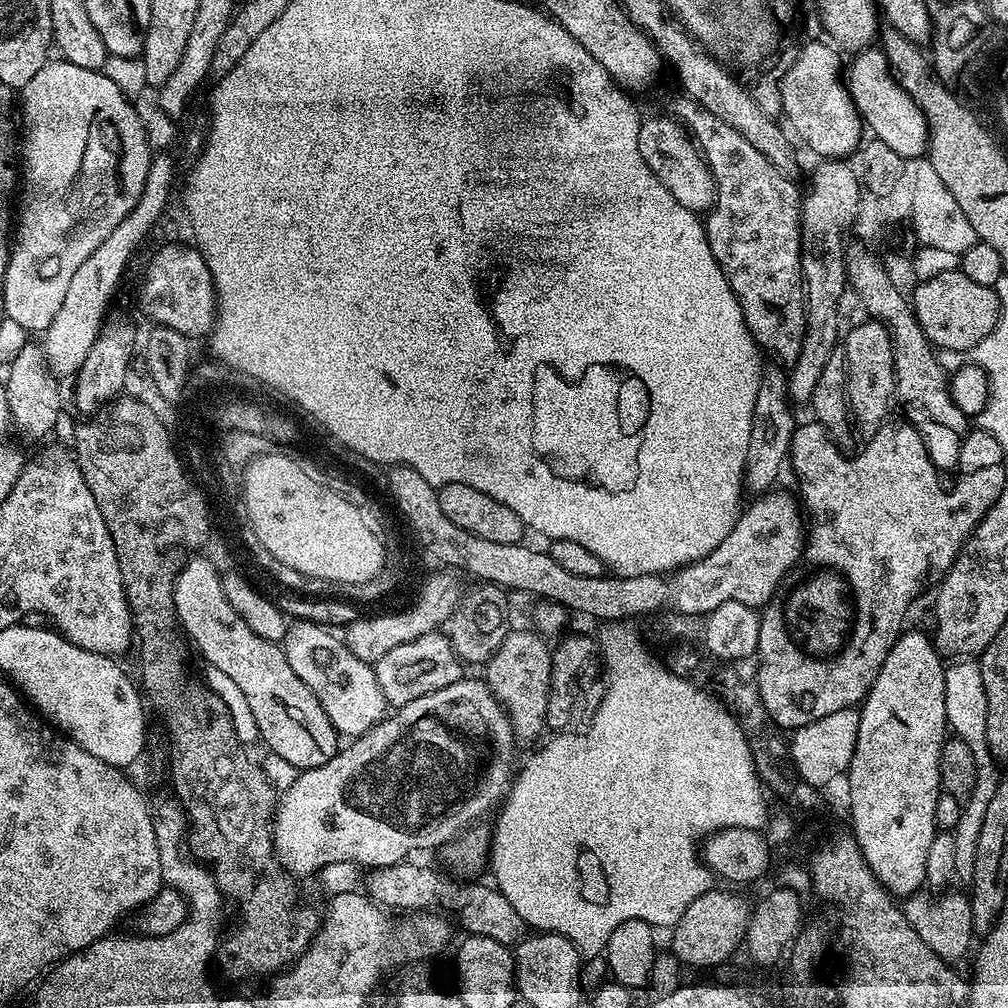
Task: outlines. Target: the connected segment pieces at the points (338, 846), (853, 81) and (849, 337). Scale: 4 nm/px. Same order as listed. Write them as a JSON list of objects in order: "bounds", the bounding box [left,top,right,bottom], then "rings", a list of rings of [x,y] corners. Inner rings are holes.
[{"bounds":[272,678,518,876],"rings":[[[461,678],[458,682],[454,682],[450,686],[442,686],[442,690],[434,690],[430,694],[422,694],[422,698],[414,698],[414,702],[406,702],[399,705],[391,714],[385,715],[384,719],[379,724],[374,725],[369,732],[363,732],[361,736],[355,737],[351,742],[337,751],[334,758],[330,758],[330,762],[326,762],[322,766],[317,768],[306,768],[299,773],[297,780],[292,786],[282,792],[276,805],[276,811],[274,813],[274,823],[272,825],[272,841],[276,847],[276,857],[280,860],[280,867],[285,872],[296,876],[308,876],[311,874],[319,873],[321,868],[325,868],[330,862],[346,862],[347,860],[353,860],[355,864],[359,864],[361,869],[373,870],[375,868],[390,867],[391,864],[396,864],[400,861],[407,861],[412,856],[411,852],[416,852],[419,848],[436,848],[436,850],[443,849],[444,845],[452,843],[457,836],[461,835],[465,830],[473,827],[492,807],[495,809],[497,806],[505,803],[508,792],[512,789],[512,781],[518,772],[518,760],[516,764],[516,747],[518,747],[518,741],[516,735],[512,733],[512,723],[508,721],[508,715],[504,713],[504,707],[496,701],[496,695],[488,689],[487,683],[483,679],[477,678],[477,680],[468,680],[468,678]]]},{"bounds":[846,46,928,162],"rings":[[[869,46],[859,49],[853,56],[856,57],[852,65],[846,68],[846,85],[867,131],[872,131],[875,139],[886,142],[886,146],[890,146],[890,150],[895,150],[906,162],[923,157],[928,150],[928,123],[924,111],[892,75],[884,49]]]},{"bounds":[842,318,896,434],"rings":[[[873,318],[865,319],[865,324],[857,328],[847,329],[842,340],[844,363],[848,370],[848,406],[853,421],[864,431],[871,434],[889,419],[896,397],[896,376],[894,350],[892,349],[891,334],[885,324]]]}]

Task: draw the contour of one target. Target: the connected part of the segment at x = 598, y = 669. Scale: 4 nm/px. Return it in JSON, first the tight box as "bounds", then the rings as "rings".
{"bounds":[545,636,606,732],"rings":[[[568,636],[558,646],[555,645],[551,658],[551,692],[547,698],[547,718],[545,725],[554,732],[577,731],[585,727],[597,712],[604,697],[606,674],[603,670],[603,657],[597,641],[588,636]]]}

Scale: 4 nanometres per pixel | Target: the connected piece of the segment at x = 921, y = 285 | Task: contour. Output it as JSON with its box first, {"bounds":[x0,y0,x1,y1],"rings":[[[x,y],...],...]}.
{"bounds":[910,270,1000,353],"rings":[[[959,270],[938,274],[938,278],[919,281],[915,286],[916,293],[910,296],[911,308],[925,338],[937,349],[944,348],[945,353],[970,352],[992,333],[1000,317],[1000,299],[995,287],[978,286],[978,282],[970,282]]]}

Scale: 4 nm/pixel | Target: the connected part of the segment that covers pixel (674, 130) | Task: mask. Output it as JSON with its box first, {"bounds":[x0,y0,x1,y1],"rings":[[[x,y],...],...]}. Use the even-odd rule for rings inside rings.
{"bounds":[638,115,716,214],"rings":[[[671,115],[652,116],[641,119],[638,130],[638,154],[654,170],[658,182],[678,198],[686,210],[697,214],[707,213],[709,208],[714,206],[716,201],[716,183],[708,163],[704,161],[704,155],[697,148],[695,140],[692,139],[687,128],[679,120]]]}

